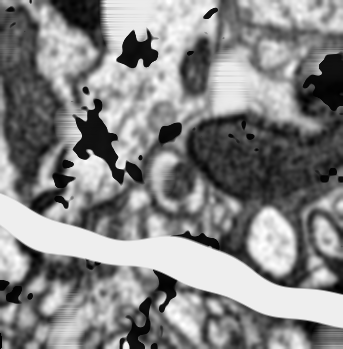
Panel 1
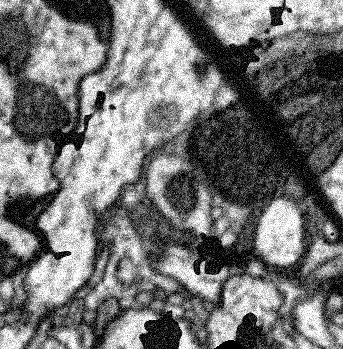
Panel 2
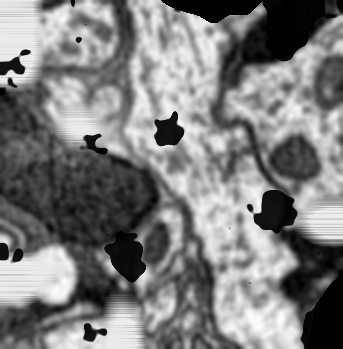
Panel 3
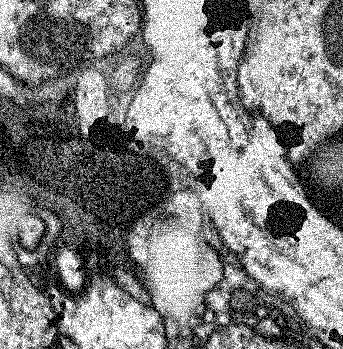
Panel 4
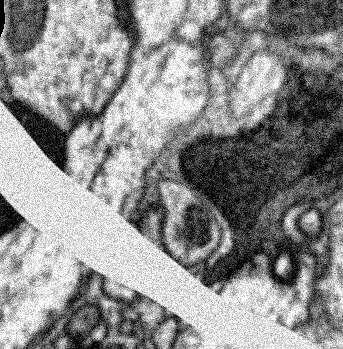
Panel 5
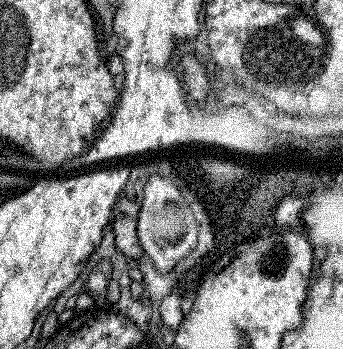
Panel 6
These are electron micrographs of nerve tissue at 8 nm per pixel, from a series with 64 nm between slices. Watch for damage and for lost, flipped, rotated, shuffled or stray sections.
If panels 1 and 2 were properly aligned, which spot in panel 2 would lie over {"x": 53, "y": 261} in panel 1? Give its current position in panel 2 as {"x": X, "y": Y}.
{"x": 66, "y": 237}

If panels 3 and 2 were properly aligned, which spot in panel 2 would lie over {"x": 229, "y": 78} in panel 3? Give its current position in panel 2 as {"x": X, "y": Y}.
{"x": 107, "y": 31}

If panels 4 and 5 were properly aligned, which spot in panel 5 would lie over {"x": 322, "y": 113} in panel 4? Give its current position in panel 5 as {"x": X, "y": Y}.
{"x": 33, "y": 91}

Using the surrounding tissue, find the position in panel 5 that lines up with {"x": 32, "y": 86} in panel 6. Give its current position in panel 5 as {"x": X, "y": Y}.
{"x": 49, "y": 49}

